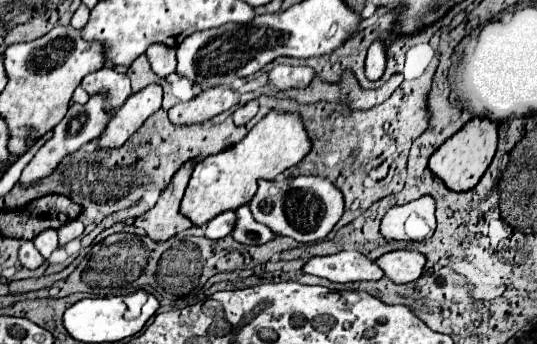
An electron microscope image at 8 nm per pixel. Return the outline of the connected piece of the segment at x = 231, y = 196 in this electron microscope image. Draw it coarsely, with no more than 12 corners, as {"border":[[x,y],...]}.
{"border":[[272,111],[194,167],[180,205],[202,227],[248,205],[310,139]]}

